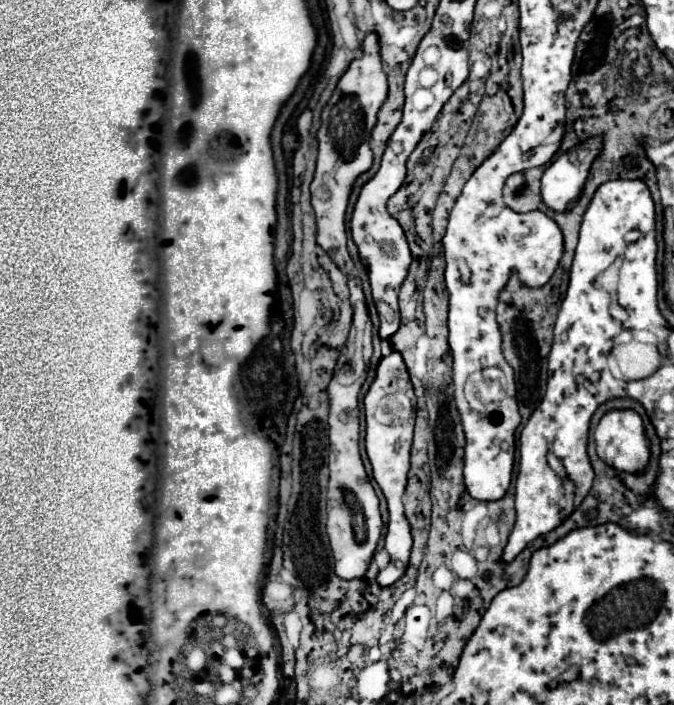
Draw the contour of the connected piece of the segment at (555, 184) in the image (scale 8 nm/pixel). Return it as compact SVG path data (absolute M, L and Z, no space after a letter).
M601 138L589 140L593 146L587 144L589 154L585 156L583 162L573 164L569 162L569 154L561 154L543 174L541 178L541 198L547 208L555 212L567 212L573 208L573 204L579 200L583 184L587 180L591 162L595 160L599 148L601 148Z

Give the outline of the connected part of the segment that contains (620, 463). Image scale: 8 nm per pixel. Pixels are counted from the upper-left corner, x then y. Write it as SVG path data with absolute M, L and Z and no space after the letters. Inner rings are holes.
M631 410L607 412L595 430L595 444L597 444L597 456L605 464L609 464L621 472L641 472L649 460L649 446L645 440L643 422Z

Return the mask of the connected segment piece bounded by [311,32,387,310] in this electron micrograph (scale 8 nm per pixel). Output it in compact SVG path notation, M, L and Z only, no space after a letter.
M371 32L363 40L363 56L355 58L349 70L341 76L331 100L327 102L321 114L321 128L317 132L319 156L317 156L315 178L311 182L311 204L317 218L317 244L331 256L331 260L341 268L341 272L347 274L351 304L355 306L355 310L361 304L365 306L365 296L361 290L361 282L351 280L353 260L347 252L345 210L355 178L371 168L373 154L369 148L369 136L377 122L377 112L385 102L385 90L387 90L387 78L383 72L379 36Z

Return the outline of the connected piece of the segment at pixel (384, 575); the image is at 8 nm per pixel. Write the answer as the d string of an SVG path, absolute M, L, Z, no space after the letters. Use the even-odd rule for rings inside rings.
M387 566L385 570L381 570L381 572L377 574L377 584L379 584L381 588L393 586L403 574L405 574L405 566Z

